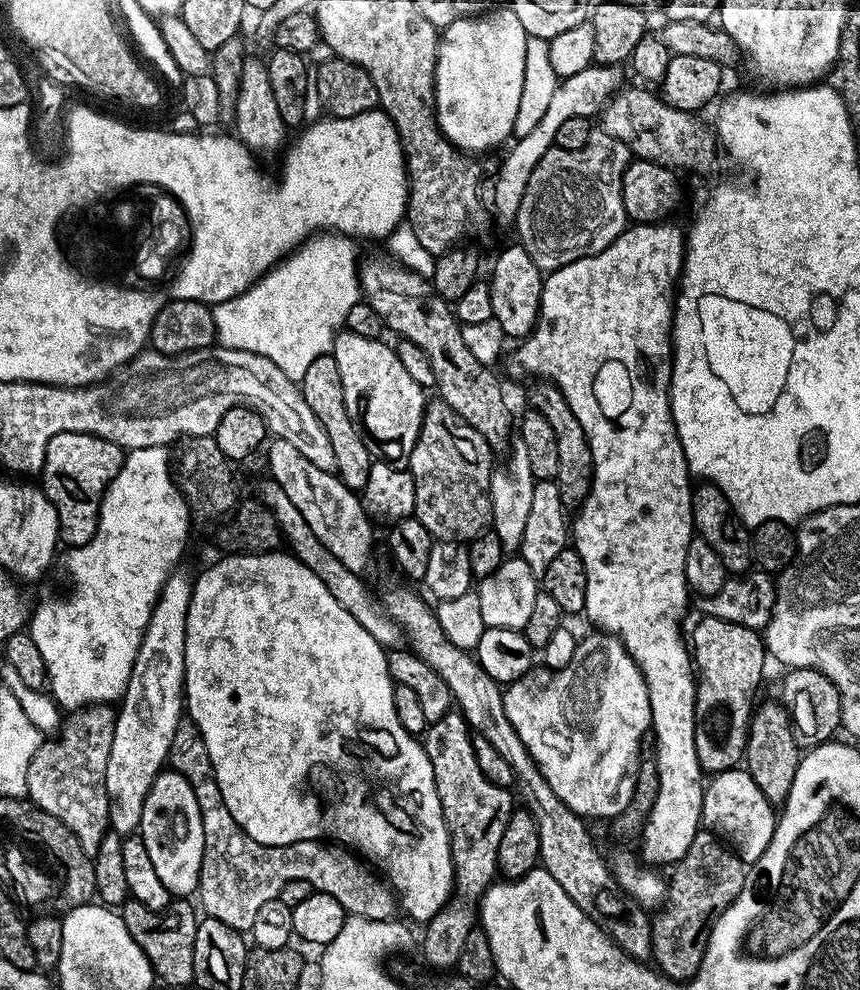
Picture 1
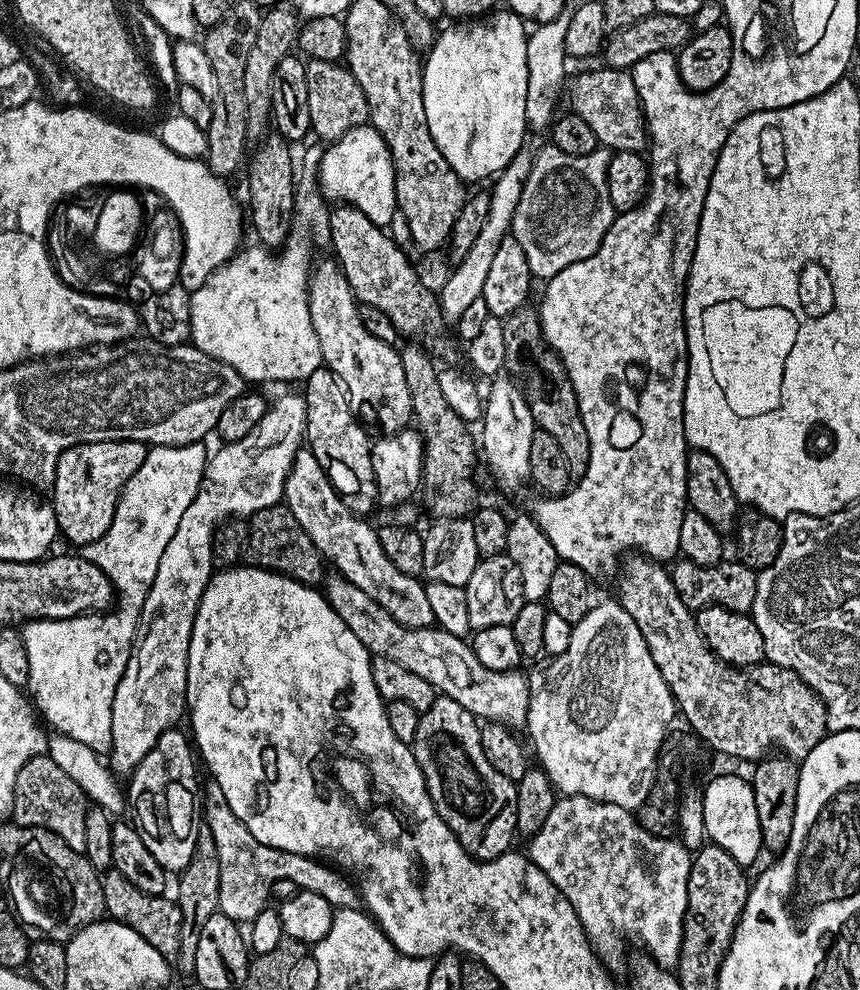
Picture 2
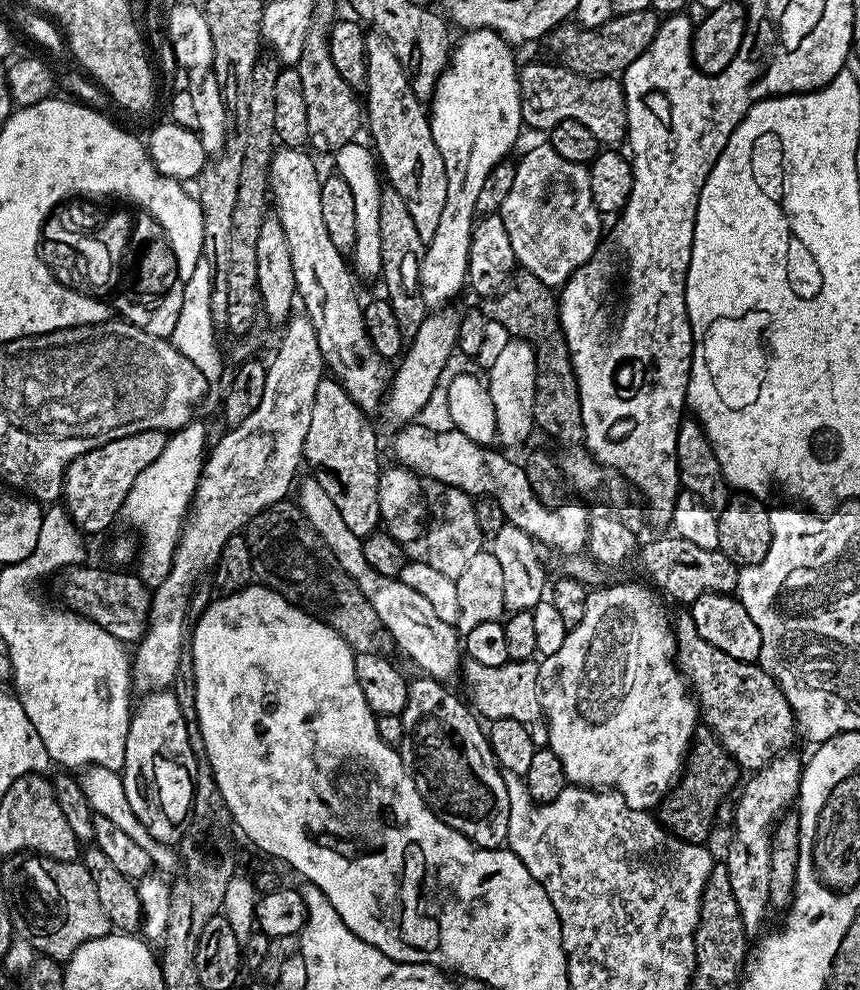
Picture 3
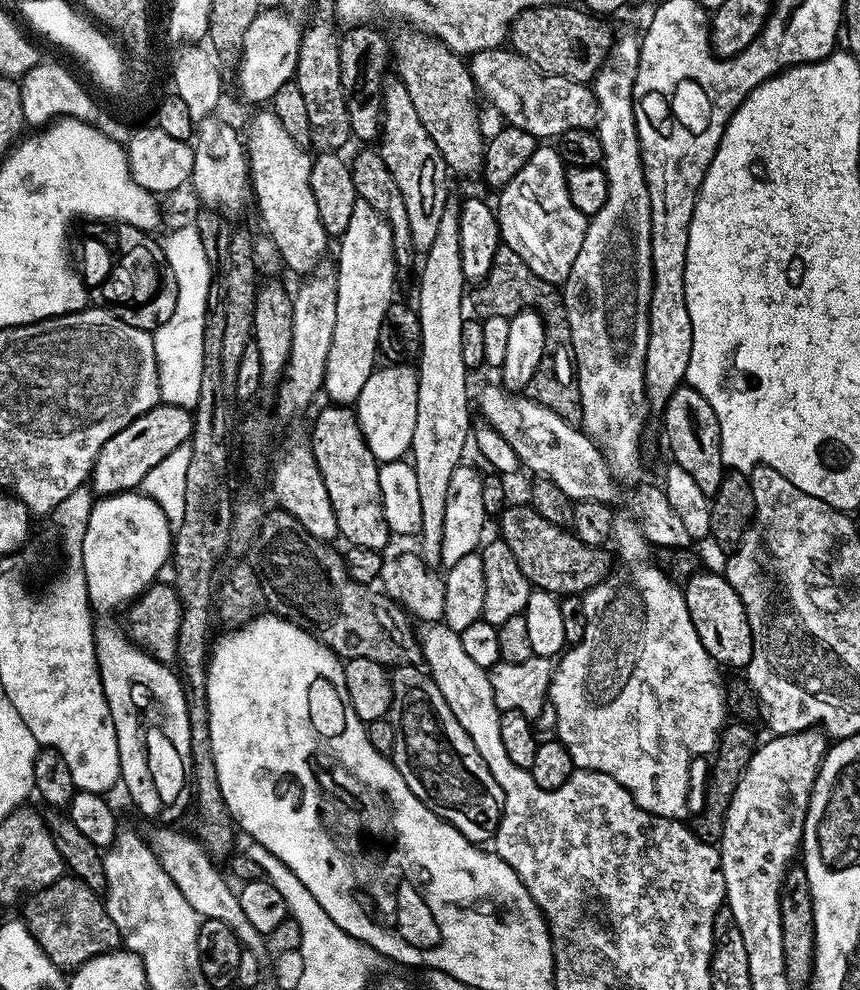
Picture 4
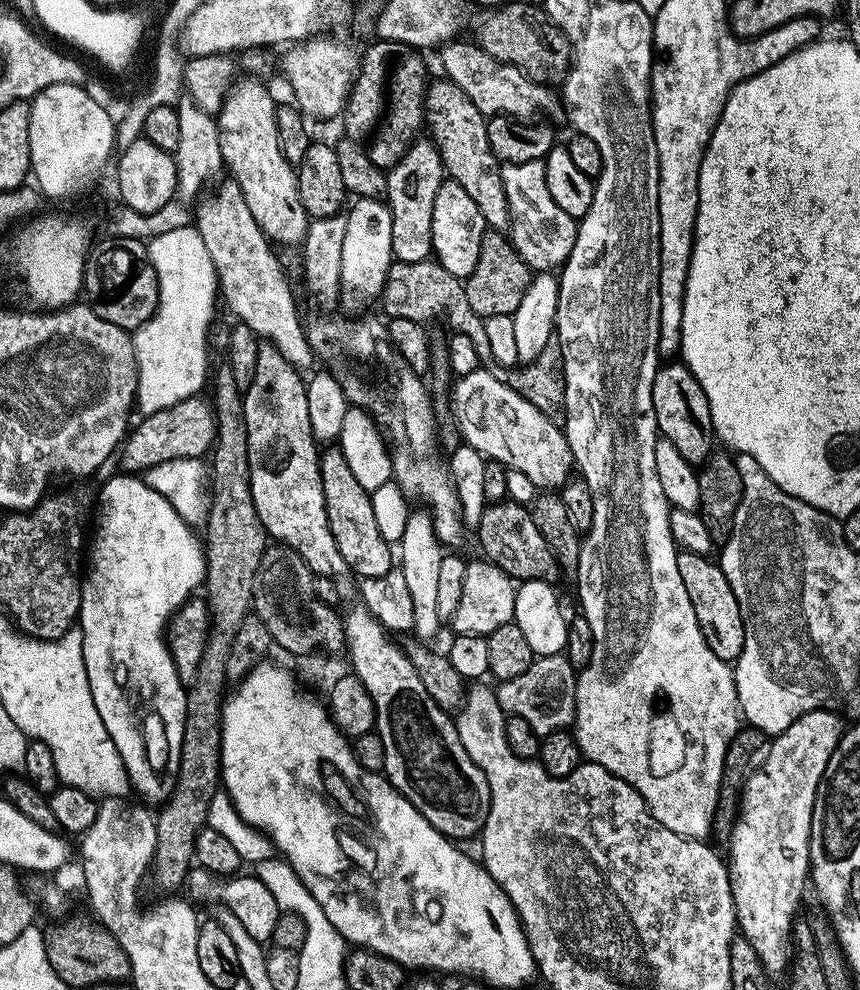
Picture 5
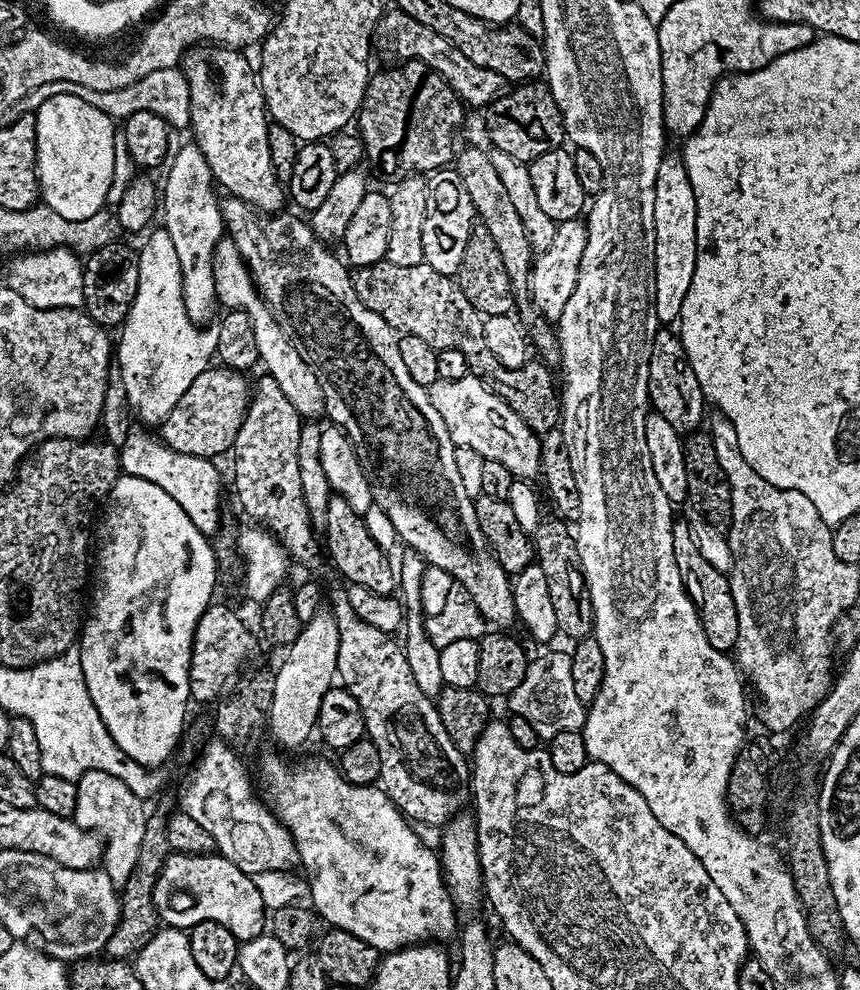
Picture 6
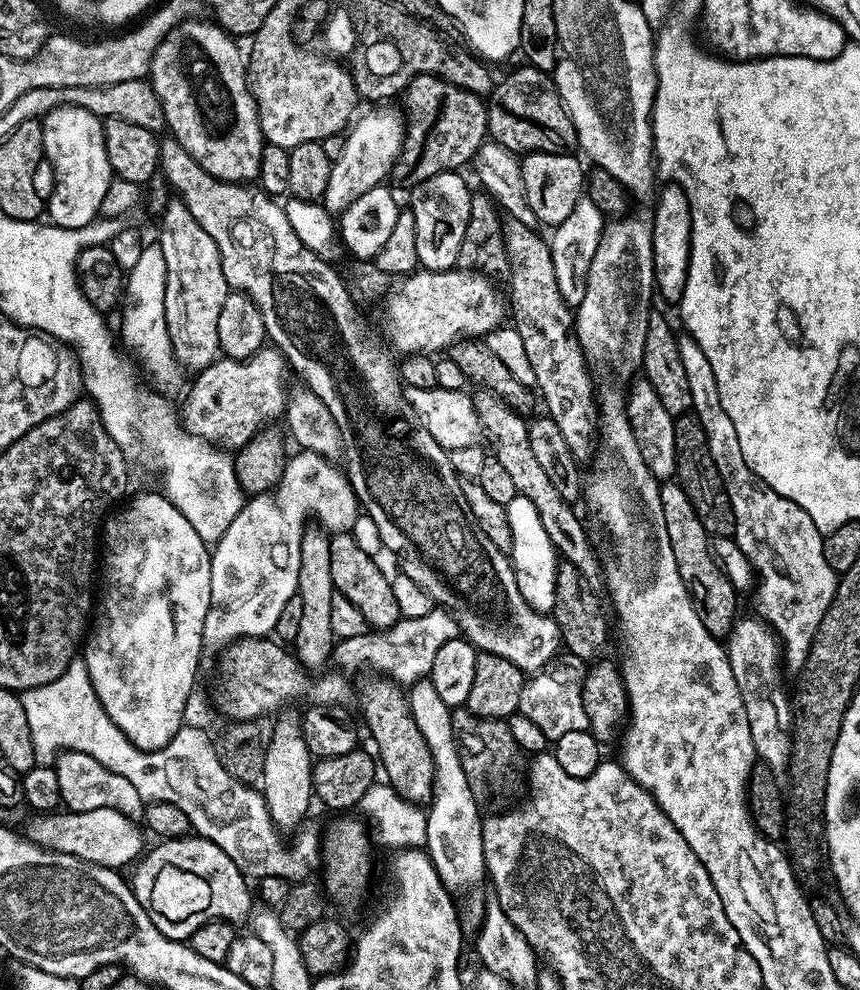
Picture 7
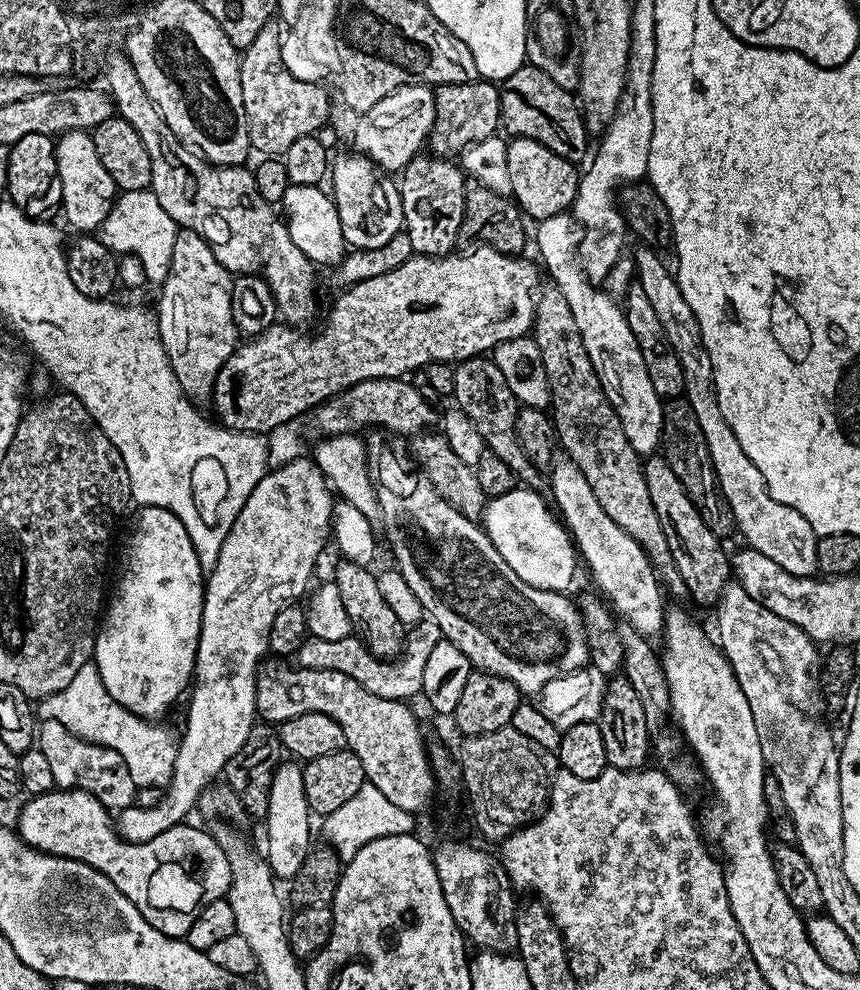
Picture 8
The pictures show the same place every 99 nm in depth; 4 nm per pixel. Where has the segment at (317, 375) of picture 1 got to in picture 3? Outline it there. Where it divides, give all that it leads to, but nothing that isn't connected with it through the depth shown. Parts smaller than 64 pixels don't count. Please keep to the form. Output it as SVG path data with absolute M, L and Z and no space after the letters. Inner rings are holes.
M325 378L318 382L318 390L314 390L314 410L310 410L310 426L306 430L304 460L307 467L308 464L312 467L311 475L322 486L322 490L326 490L334 506L338 506L350 530L354 530L354 534L361 538L371 536L382 524L378 502L382 463L380 464L380 452L376 449L376 432L368 420L371 419L352 401L339 380Z

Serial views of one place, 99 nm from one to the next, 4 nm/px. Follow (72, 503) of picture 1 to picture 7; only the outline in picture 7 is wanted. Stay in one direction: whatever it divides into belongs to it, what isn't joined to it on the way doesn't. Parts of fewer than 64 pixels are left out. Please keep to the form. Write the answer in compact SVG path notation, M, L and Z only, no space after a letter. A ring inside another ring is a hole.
M265 346L261 348L260 351L253 354L249 360L230 360L227 358L217 358L213 360L210 366L206 366L201 372L195 373L193 380L196 381L193 382L192 389L189 390L188 397L184 400L184 412L182 408L182 423L184 428L190 434L194 434L203 440L209 440L212 444L223 446L225 449L239 450L243 448L244 445L252 441L260 431L267 429L269 425L271 425L268 424L271 420L279 421L281 417L283 417L284 409L290 395L289 389L284 389L284 368L286 372L286 361L284 356L280 353L280 349L275 346Z

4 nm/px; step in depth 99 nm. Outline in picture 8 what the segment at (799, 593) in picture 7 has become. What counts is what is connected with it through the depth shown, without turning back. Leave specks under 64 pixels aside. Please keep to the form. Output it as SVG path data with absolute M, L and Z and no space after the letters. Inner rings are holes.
M640 246L634 255L634 276L646 290L646 298L650 298L650 306L654 306L654 314L666 330L666 338L670 338L670 346L678 354L682 362L684 375L684 396L694 406L694 414L698 414L698 426L702 426L702 434L706 434L706 446L710 446L710 458L716 471L716 481L720 484L720 493L736 519L739 535L744 535L743 543L747 547L766 554L766 558L778 562L782 570L795 576L812 576L816 566L816 531L790 506L778 502L768 493L766 482L750 462L750 458L742 450L734 430L722 418L720 399L716 393L714 382L714 366L710 362L710 354L702 342L700 327L696 321L694 310L690 310L690 302L682 298L682 290L678 286L673 269L664 265L657 249L652 246Z

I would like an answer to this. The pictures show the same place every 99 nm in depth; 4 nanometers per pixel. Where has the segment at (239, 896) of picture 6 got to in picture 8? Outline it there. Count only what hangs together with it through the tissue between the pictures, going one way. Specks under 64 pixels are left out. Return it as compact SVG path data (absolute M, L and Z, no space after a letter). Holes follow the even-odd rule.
M53 790L33 796L20 812L18 835L24 843L51 856L61 856L89 864L106 874L134 906L162 934L187 937L196 916L210 902L227 897L232 886L232 867L211 831L191 828L188 822L150 838L150 842L131 844L114 827L109 809L89 792Z

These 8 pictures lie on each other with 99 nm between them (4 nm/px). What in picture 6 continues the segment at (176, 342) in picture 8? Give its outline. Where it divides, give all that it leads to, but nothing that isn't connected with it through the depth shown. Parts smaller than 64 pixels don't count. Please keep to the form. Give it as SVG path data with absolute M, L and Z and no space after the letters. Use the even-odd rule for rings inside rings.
M195 142L182 145L177 152L175 149L167 168L168 177L164 180L164 188L162 184L162 228L168 232L178 256L186 314L195 322L208 322L211 321L208 319L212 316L212 307L218 304L212 256L226 232L222 206L218 200L216 202L217 189L214 187L210 166Z

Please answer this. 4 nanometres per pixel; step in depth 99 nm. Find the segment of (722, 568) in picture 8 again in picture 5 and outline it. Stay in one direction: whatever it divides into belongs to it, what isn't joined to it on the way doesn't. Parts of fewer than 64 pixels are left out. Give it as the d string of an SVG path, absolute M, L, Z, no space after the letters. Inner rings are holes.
M677 551L678 574L682 574L682 582L686 582L686 594L690 594L690 602L694 606L694 614L698 618L698 626L706 638L706 646L718 654L718 658L734 662L742 654L744 645L744 623L738 606L738 598L734 598L734 590L730 590L730 582L726 582L726 574L722 574L719 563L708 556L699 556L693 552Z

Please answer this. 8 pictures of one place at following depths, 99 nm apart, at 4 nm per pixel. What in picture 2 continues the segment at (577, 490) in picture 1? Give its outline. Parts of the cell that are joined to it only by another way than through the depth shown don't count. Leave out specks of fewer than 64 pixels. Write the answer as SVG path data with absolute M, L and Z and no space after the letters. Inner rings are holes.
M525 306L514 310L514 314L503 317L503 322L502 338L506 338L505 369L509 373L517 372L512 373L517 377L524 376L522 387L528 397L530 414L539 431L554 434L554 439L558 441L558 447L566 458L569 477L584 476L590 466L590 438L586 434L586 422L582 422L578 398L566 374L566 366L558 358L556 351L544 341L539 311L535 307Z

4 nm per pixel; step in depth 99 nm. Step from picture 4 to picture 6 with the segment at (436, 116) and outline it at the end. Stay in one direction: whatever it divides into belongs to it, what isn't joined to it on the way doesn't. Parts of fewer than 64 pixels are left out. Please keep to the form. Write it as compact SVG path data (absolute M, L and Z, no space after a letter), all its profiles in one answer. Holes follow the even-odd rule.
M480 148L459 149L454 160L454 170L460 176L466 194L470 194L470 202L476 211L476 220L490 230L494 237L494 246L498 246L498 254L502 254L502 266L506 266L506 274L510 274L512 291L517 294L527 293L528 276L532 273L534 249L526 234L526 226L522 226L522 218L518 218L518 209L510 202L510 194L506 194L506 185L498 178L498 170L494 170L491 155Z

